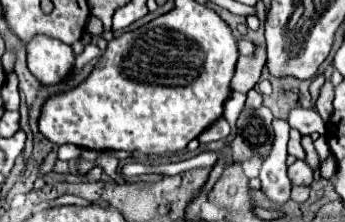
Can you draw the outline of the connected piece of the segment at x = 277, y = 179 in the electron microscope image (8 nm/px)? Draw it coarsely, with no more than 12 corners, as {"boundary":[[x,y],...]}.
{"boundary":[[273,120],[275,140],[261,168],[261,190],[275,204],[291,194],[287,120]]}

